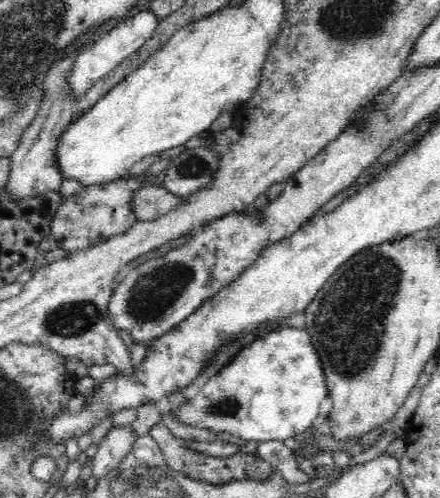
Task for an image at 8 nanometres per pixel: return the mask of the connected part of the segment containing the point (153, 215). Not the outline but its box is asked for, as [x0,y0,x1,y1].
[133,185,187,221]

